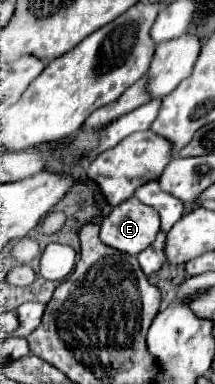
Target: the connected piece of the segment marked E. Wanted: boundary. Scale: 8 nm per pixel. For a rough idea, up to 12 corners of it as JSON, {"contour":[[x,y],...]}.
{"contour":[[134,196],[100,224],[100,240],[136,256],[154,242],[160,216]]}

